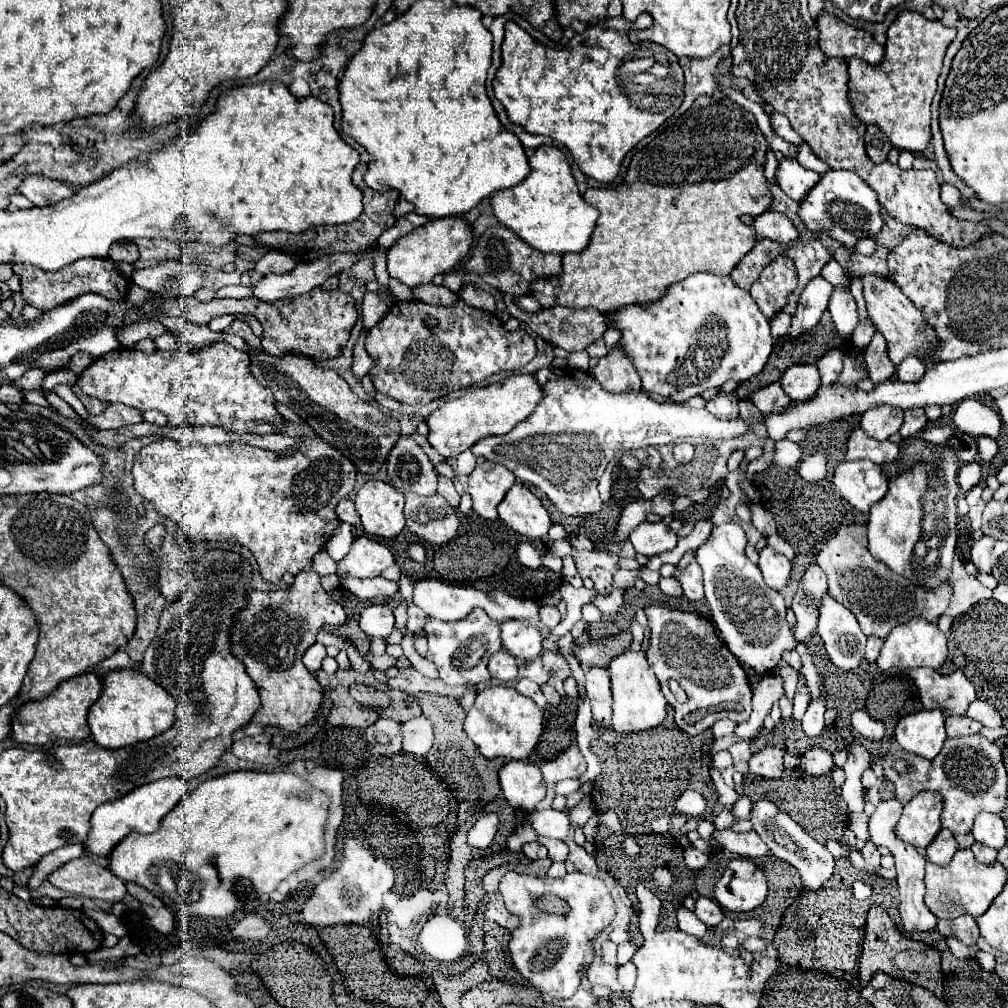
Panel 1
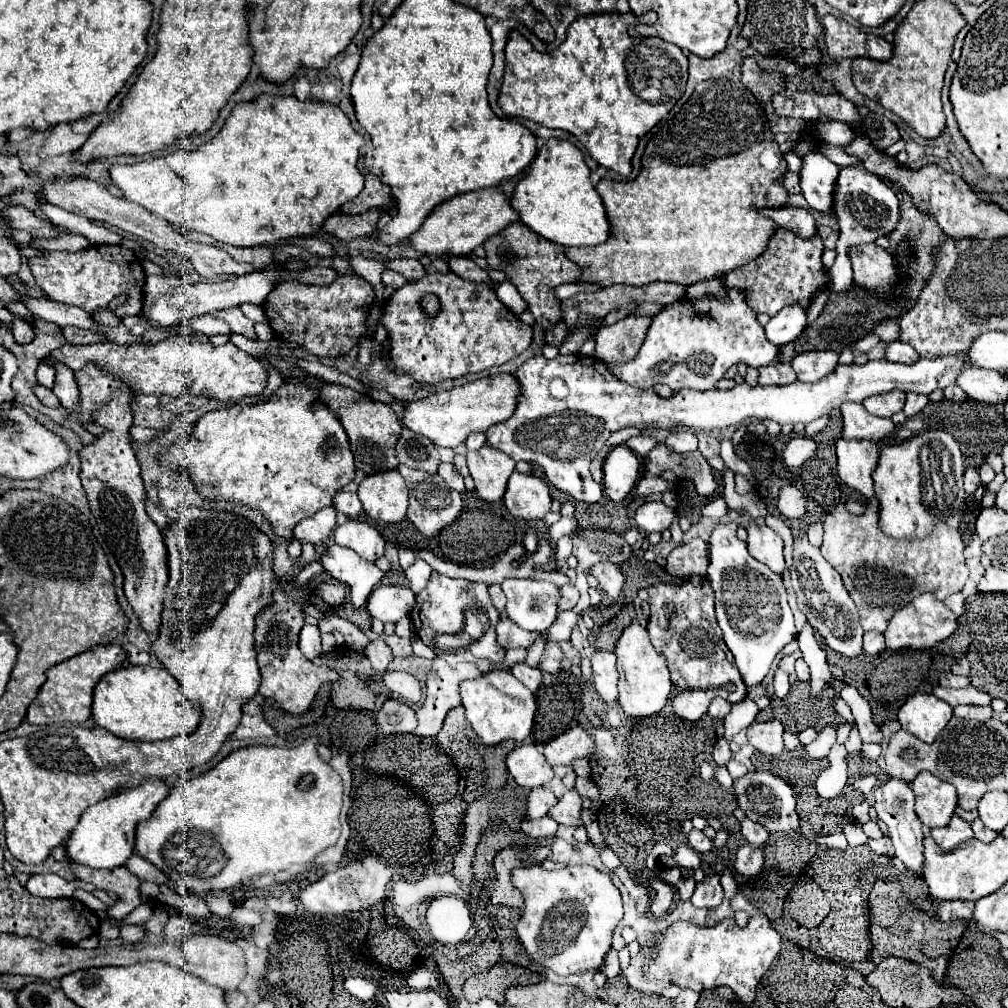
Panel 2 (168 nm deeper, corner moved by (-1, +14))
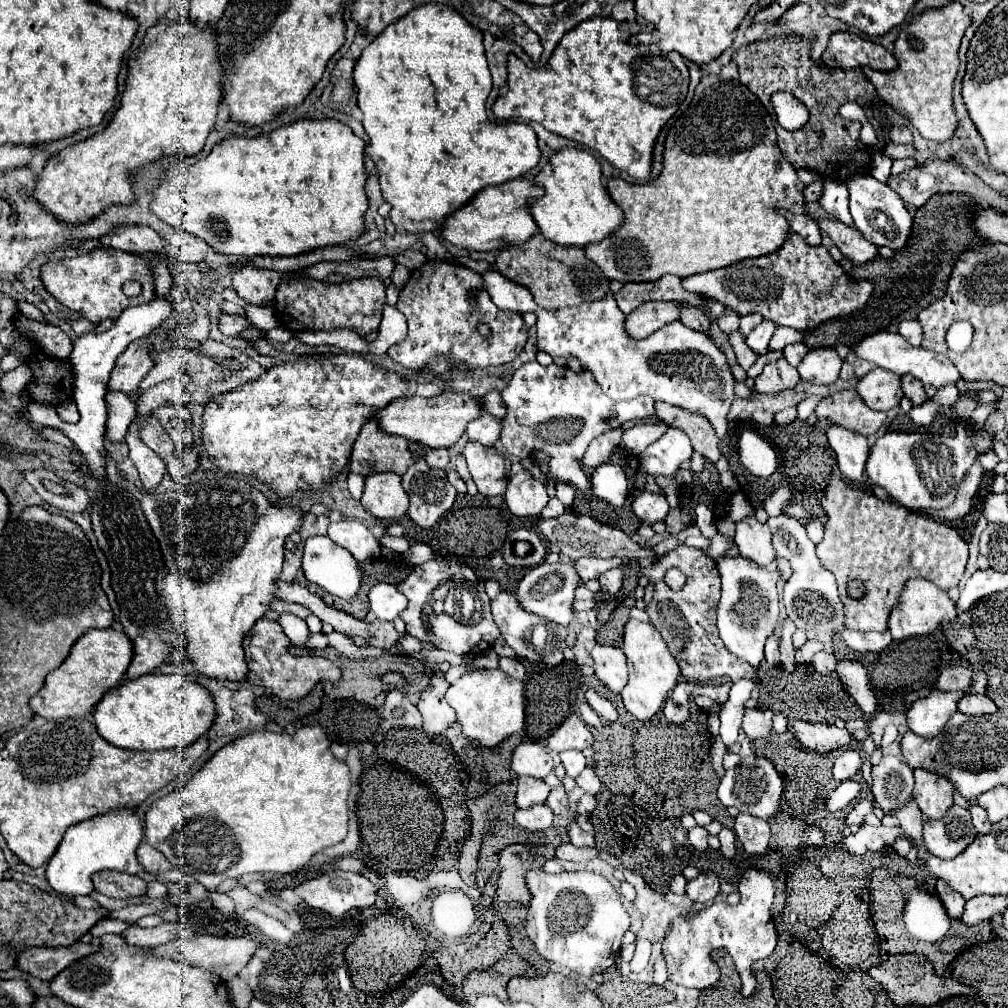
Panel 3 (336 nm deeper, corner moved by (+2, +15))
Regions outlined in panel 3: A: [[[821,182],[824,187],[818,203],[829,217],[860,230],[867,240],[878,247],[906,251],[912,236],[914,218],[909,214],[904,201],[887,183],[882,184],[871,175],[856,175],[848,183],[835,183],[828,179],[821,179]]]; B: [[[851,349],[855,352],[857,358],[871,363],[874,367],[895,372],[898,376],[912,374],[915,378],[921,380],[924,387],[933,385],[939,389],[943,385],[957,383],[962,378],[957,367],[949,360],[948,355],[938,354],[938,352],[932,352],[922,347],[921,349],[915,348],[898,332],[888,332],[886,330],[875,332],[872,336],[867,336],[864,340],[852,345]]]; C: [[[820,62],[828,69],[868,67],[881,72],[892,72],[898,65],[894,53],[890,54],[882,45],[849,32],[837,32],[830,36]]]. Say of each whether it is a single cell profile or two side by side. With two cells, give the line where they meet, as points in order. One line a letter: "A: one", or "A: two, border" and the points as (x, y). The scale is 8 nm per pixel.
A: two, border (846, 183), (849, 194), (849, 212), (854, 226)
B: one
C: one

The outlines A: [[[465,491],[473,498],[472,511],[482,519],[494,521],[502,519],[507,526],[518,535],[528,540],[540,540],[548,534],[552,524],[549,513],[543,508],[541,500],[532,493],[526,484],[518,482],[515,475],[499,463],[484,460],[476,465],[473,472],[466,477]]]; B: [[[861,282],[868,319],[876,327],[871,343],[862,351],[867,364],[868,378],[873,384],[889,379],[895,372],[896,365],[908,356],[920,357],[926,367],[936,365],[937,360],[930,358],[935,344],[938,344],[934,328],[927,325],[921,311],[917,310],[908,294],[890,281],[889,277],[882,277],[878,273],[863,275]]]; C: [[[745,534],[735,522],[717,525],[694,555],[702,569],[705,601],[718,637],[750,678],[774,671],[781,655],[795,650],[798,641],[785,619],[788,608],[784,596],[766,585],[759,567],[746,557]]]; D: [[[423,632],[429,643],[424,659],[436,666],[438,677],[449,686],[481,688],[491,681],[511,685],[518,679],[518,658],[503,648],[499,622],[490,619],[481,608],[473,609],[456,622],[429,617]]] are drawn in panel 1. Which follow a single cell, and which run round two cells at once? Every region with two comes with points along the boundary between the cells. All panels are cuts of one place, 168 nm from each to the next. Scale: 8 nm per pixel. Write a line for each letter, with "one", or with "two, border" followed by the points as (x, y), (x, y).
A: two, border (517, 481), (498, 503), (498, 517)
B: two, border (876, 329), (886, 342), (885, 350), (888, 358), (895, 365)
C: one
D: two, border (502, 647), (486, 660), (486, 667), (492, 680)

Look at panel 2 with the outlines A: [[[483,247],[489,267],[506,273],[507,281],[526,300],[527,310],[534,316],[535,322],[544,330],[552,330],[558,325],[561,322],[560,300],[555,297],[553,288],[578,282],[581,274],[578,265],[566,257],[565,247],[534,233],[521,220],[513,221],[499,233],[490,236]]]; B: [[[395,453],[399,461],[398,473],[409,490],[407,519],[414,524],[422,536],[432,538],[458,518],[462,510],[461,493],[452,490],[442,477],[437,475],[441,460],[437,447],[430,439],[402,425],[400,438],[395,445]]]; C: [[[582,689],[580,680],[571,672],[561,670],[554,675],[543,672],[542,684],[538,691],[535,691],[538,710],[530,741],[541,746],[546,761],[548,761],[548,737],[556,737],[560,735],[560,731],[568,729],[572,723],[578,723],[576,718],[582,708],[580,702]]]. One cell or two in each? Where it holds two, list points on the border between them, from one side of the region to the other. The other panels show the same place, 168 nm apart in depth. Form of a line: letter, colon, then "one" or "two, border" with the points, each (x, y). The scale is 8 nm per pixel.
A: one
B: two, border (399, 464), (401, 463), (430, 474), (436, 474)
C: one

